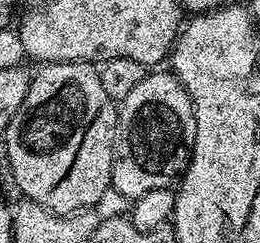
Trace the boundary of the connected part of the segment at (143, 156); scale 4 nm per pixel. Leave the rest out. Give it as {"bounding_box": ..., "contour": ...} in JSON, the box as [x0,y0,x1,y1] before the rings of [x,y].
{"bounding_box":[111,71,196,199],"contour":[[[158,71],[145,75],[118,105],[111,186],[129,199],[146,195],[146,191],[169,188],[183,177],[192,158],[196,120],[190,95],[175,73],[154,72]]]}

